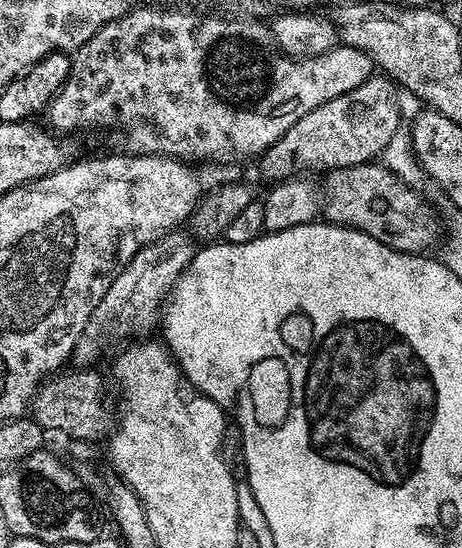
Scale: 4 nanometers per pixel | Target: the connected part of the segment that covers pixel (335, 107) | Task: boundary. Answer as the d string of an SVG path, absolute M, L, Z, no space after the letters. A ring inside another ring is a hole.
M374 75L354 91L345 92L309 111L275 144L260 154L257 163L262 177L270 183L276 183L321 169L332 171L376 160L384 152L387 143L400 132L399 95L400 90L392 78Z

